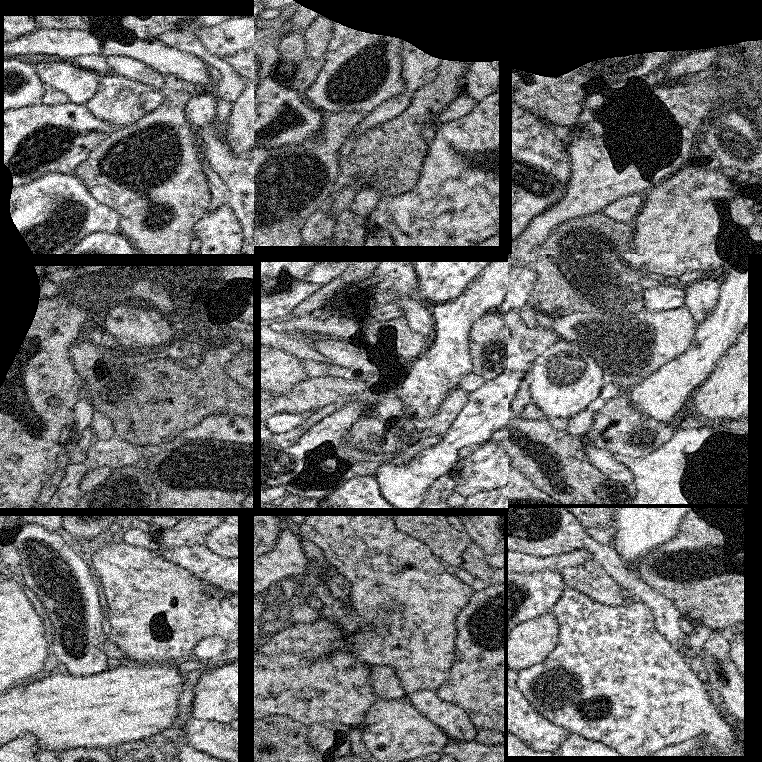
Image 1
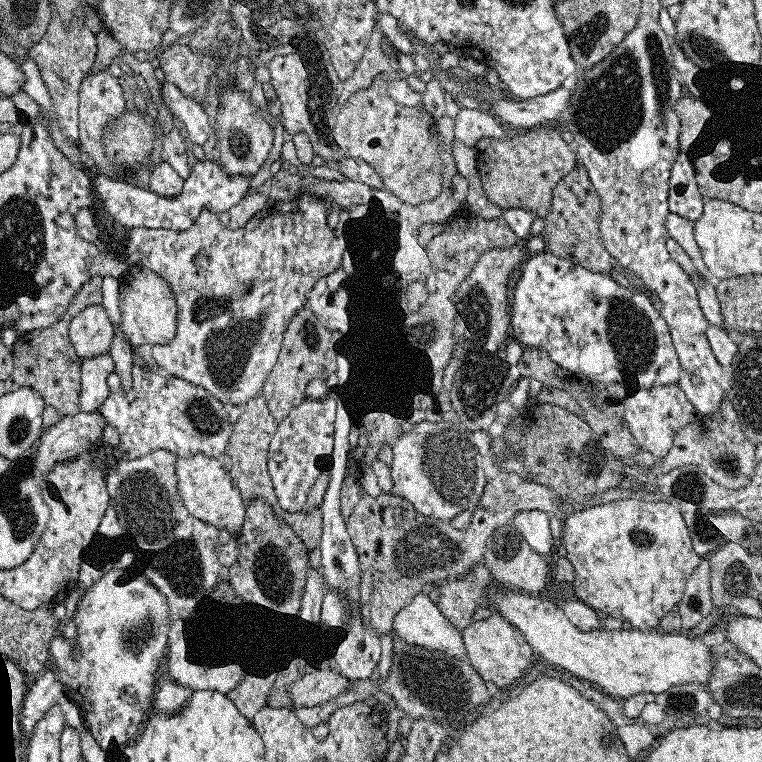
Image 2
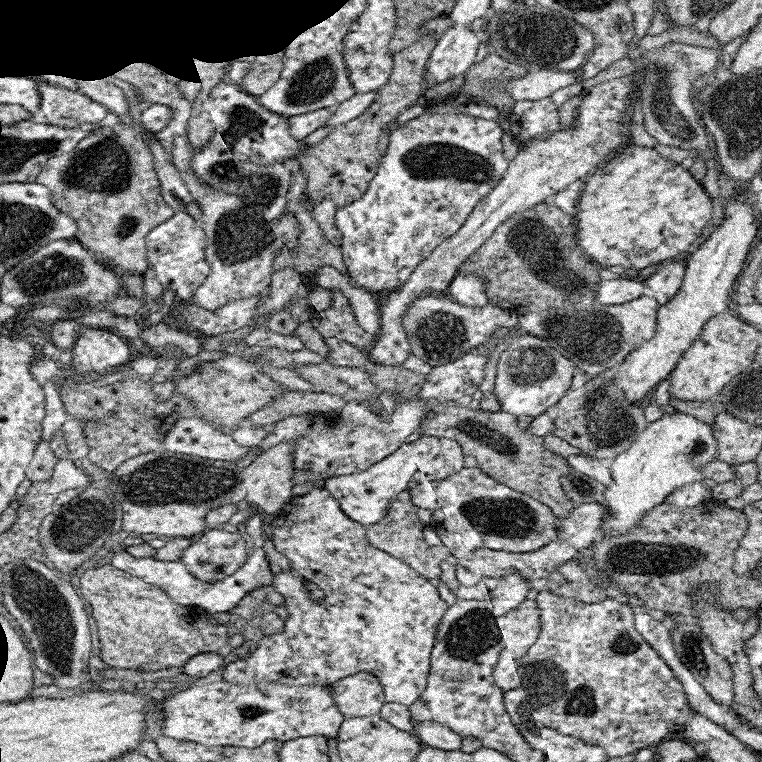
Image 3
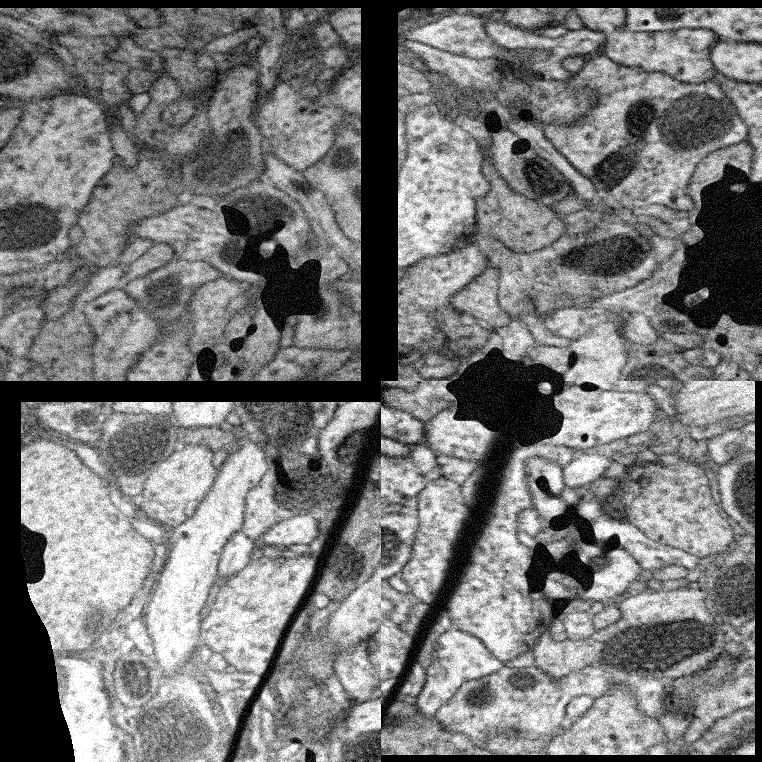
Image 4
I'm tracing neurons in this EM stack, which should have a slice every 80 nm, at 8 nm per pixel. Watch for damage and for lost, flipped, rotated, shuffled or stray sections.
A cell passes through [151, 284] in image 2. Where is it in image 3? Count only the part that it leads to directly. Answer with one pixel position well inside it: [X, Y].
[357, 695]

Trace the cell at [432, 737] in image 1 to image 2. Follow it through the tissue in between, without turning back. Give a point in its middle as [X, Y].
[90, 333]

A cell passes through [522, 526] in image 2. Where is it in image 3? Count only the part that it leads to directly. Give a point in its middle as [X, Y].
[609, 293]

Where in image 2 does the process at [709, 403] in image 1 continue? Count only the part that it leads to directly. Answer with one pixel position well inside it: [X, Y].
[498, 651]

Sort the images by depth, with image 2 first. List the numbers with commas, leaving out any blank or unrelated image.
2, 4, 3, 1

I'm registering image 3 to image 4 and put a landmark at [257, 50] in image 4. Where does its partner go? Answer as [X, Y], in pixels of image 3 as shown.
[202, 339]

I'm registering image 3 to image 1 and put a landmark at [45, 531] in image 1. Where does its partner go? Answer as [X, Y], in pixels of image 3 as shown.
[31, 554]

